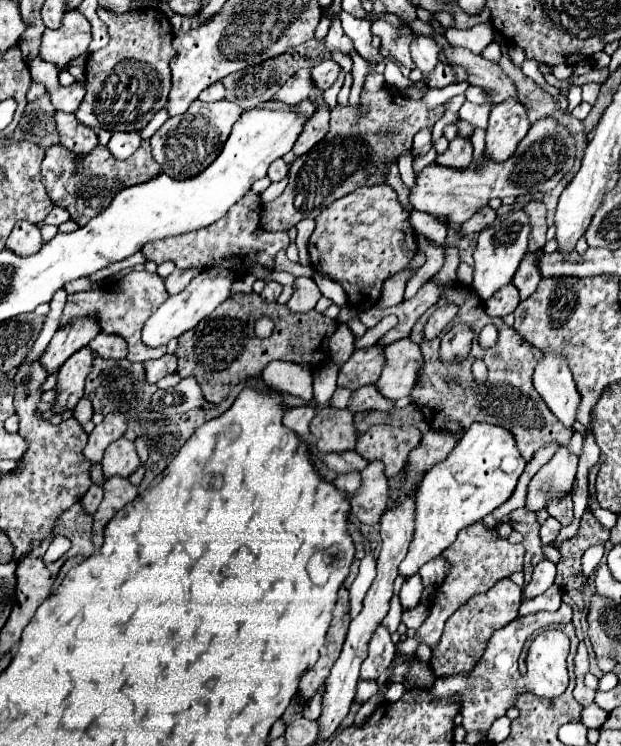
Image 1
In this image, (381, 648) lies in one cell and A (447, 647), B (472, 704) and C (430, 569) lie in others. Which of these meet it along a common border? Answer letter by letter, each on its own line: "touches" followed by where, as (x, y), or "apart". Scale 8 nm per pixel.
A: apart
B: apart
C: apart

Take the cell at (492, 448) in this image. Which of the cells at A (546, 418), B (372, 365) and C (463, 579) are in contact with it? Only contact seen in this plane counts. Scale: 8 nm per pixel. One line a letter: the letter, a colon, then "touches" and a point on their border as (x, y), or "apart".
A: touches (504, 428)
B: apart
C: touches (457, 536)

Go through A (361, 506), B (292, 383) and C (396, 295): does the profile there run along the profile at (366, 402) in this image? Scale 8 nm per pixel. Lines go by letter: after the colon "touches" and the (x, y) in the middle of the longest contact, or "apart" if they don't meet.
A: apart
B: apart
C: apart

